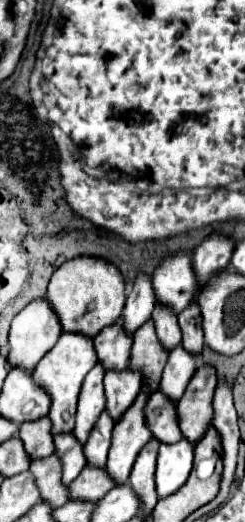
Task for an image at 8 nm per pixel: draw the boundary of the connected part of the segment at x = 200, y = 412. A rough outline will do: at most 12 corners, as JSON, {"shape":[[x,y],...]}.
{"shape":[[201,364],[177,404],[193,444],[213,418],[217,370]]}

